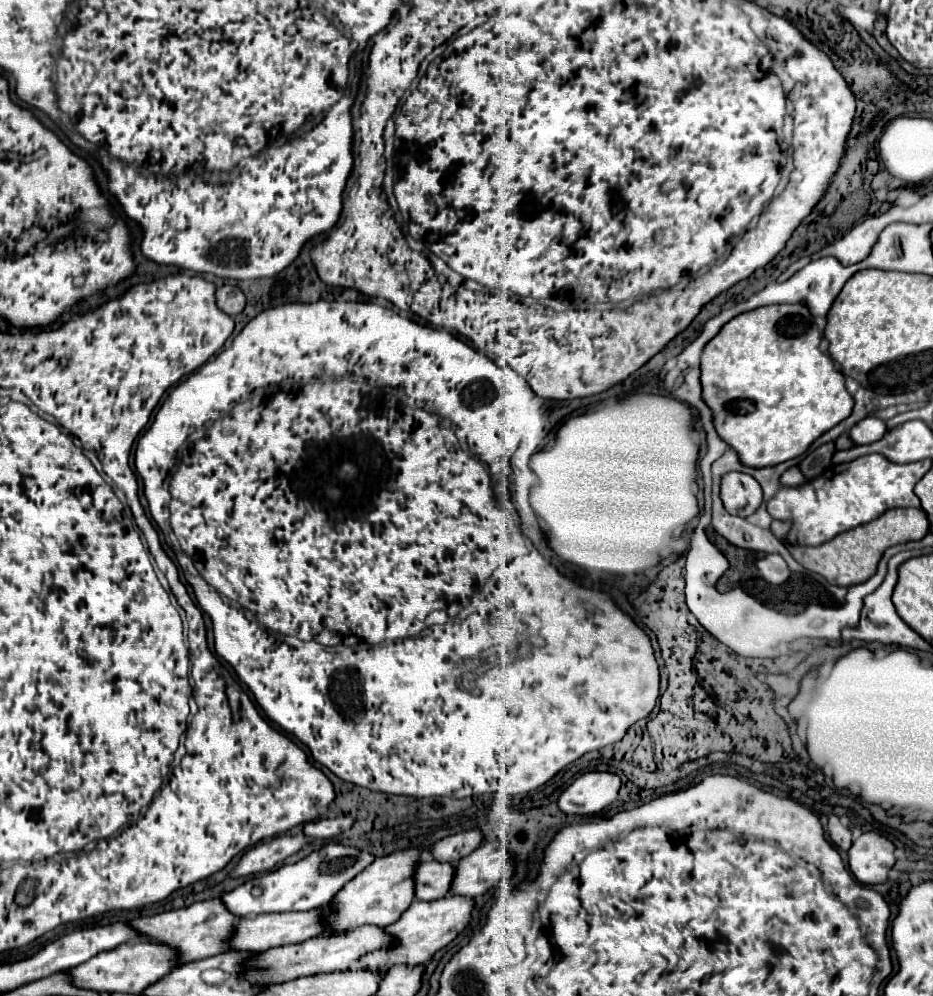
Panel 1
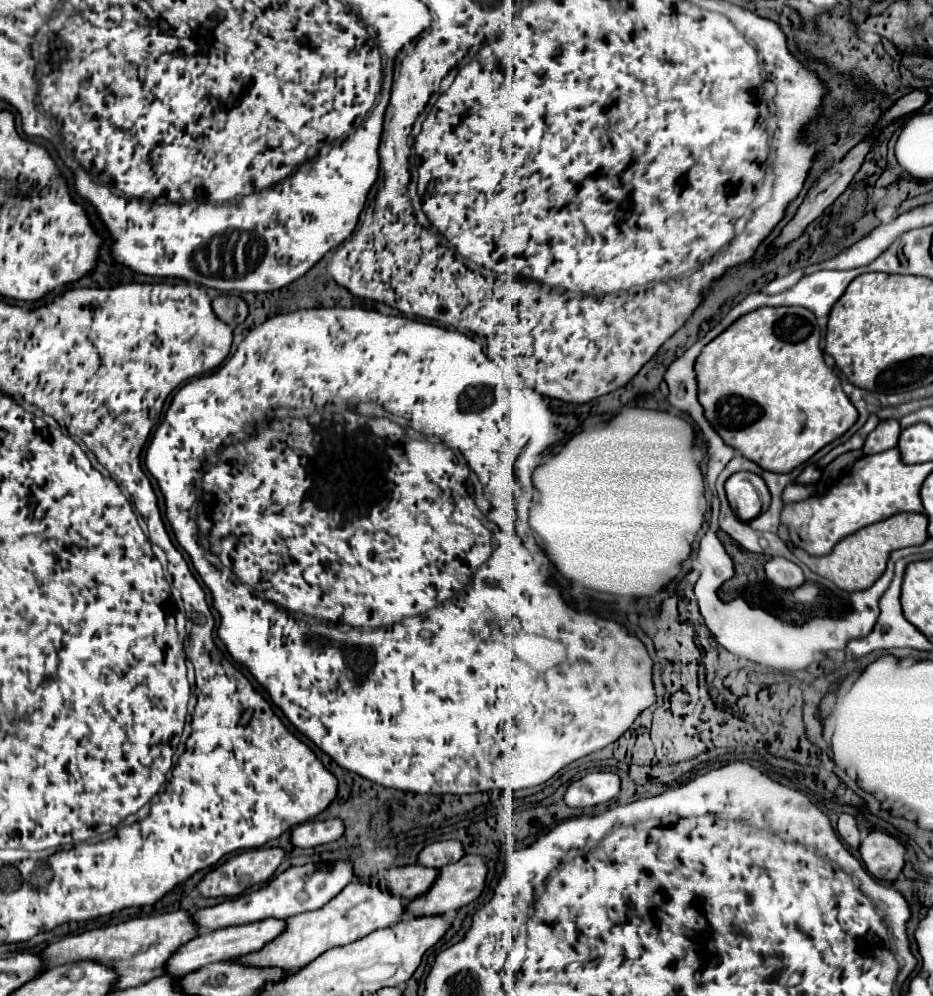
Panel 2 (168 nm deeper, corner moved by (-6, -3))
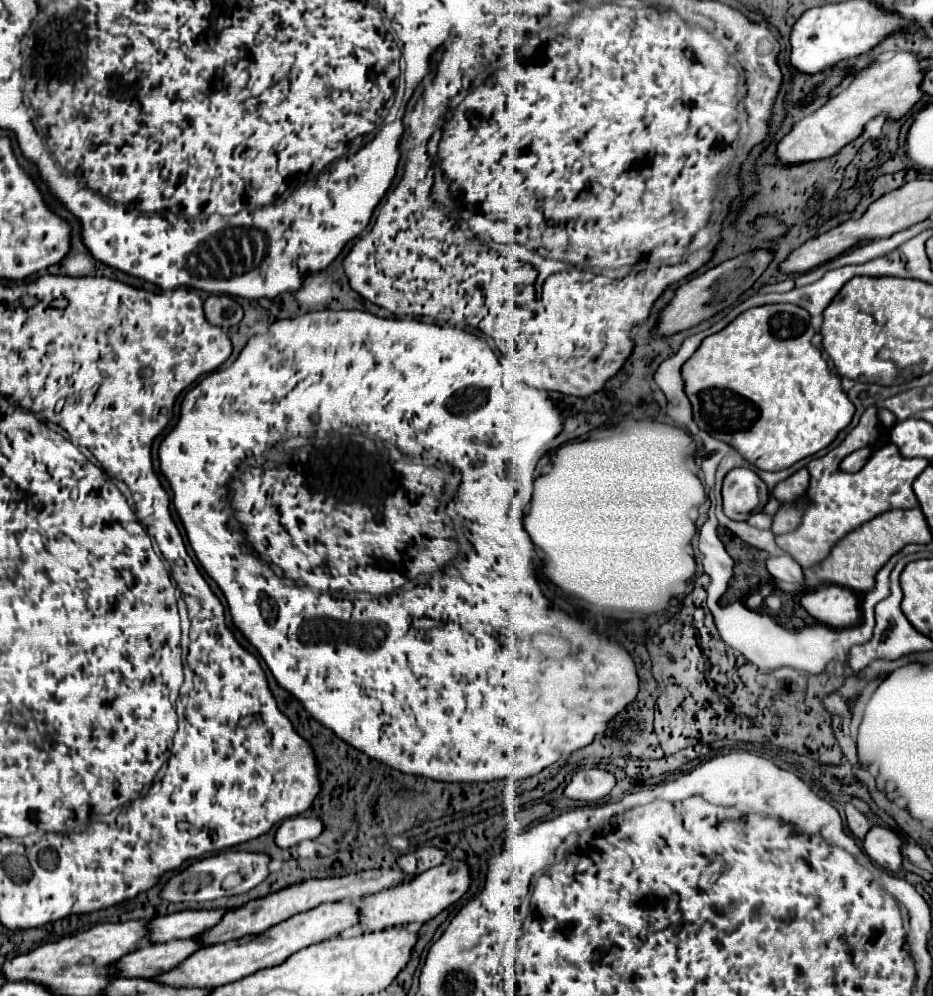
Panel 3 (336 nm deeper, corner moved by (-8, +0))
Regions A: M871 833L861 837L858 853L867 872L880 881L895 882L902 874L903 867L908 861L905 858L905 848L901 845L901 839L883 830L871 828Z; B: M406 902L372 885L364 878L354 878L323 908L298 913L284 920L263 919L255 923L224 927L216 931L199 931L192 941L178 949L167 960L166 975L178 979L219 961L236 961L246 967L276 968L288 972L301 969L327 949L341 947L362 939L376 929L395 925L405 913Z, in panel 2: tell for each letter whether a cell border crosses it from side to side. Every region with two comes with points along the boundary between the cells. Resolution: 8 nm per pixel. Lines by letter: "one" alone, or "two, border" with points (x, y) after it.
A: one
B: two, border (284, 920), (285, 929), (279, 935), (269, 940), (258, 951), (247, 952), (235, 960)

